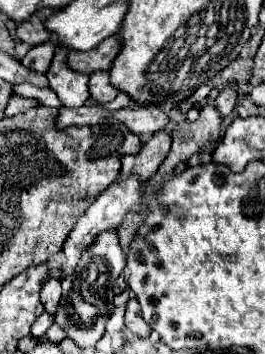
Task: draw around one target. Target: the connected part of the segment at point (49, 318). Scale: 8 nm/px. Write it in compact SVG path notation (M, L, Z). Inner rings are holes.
M44 312L31 326L31 334L35 338L39 338L46 333L54 322L54 315Z

